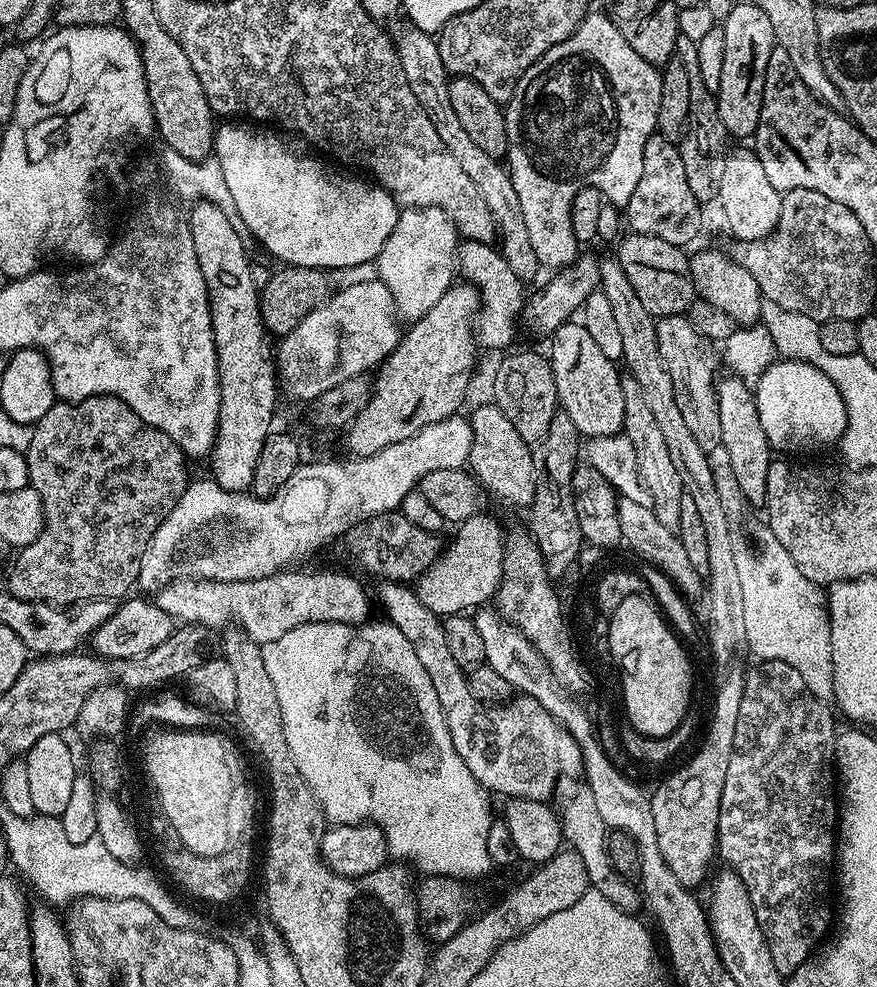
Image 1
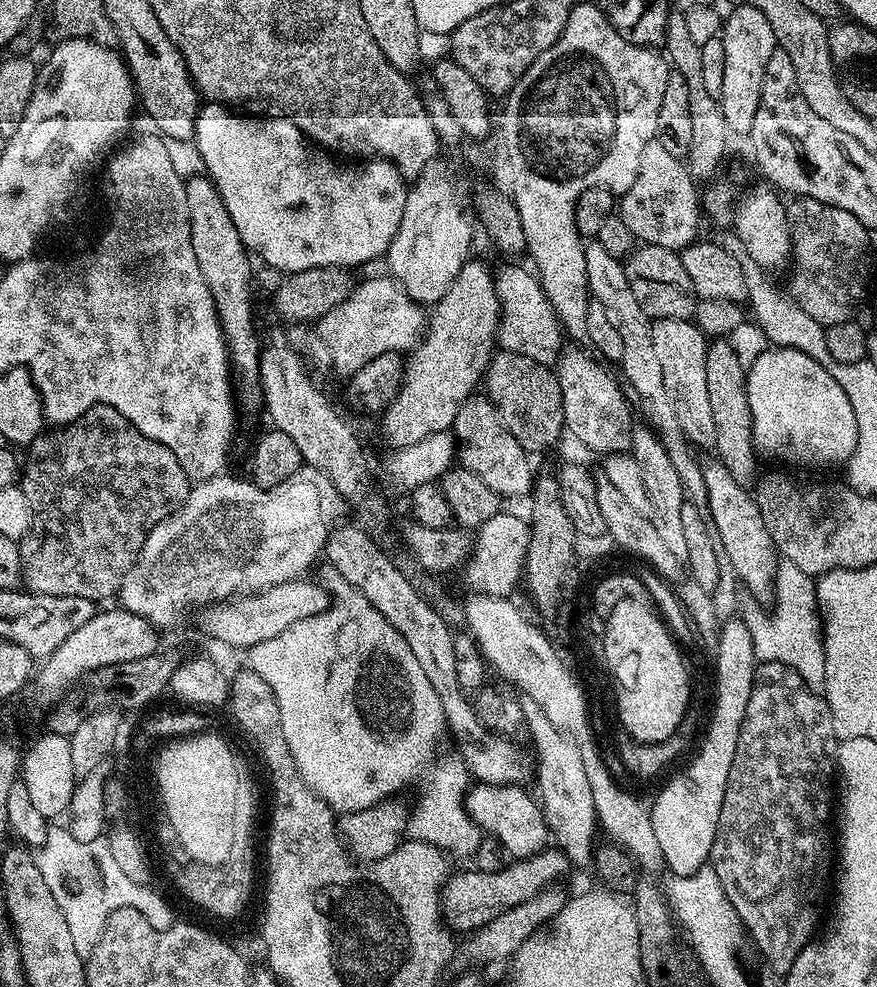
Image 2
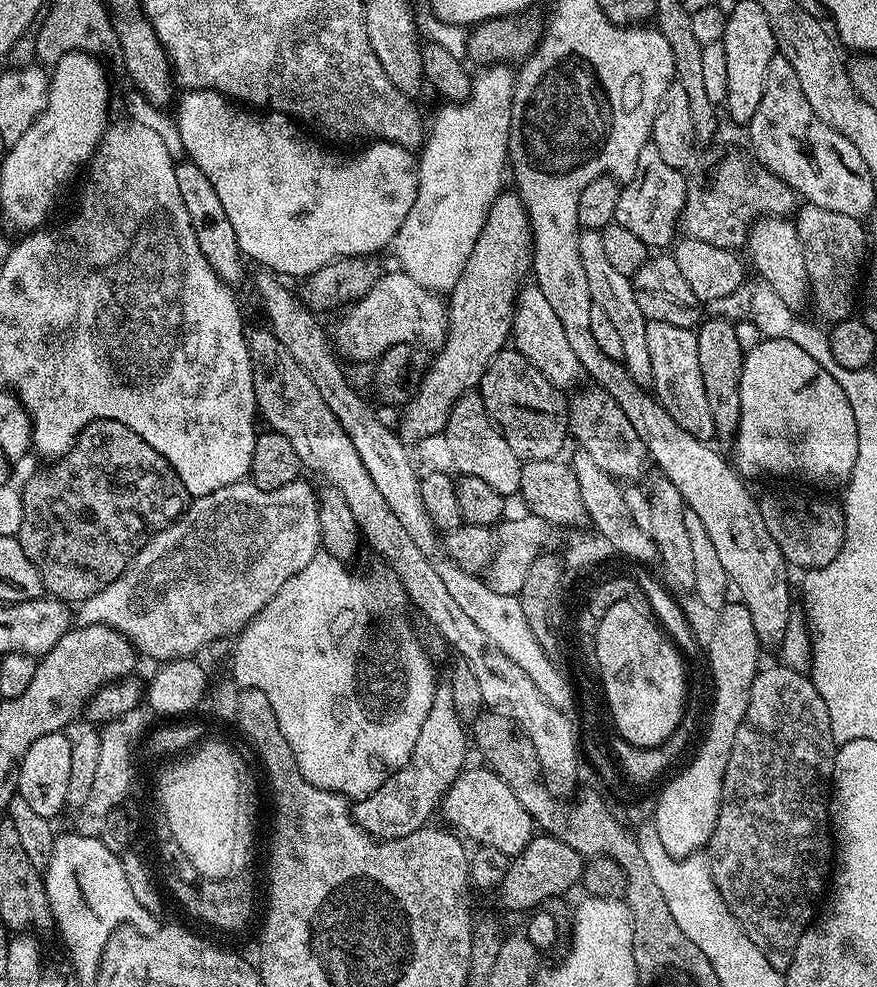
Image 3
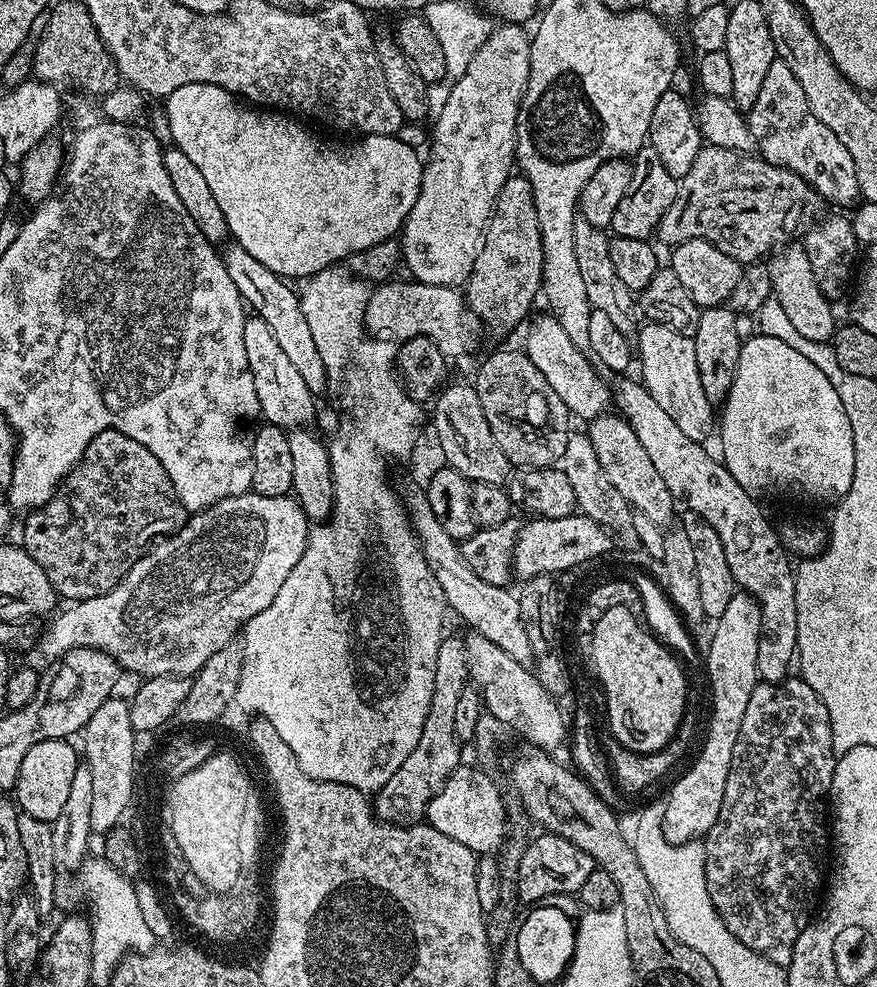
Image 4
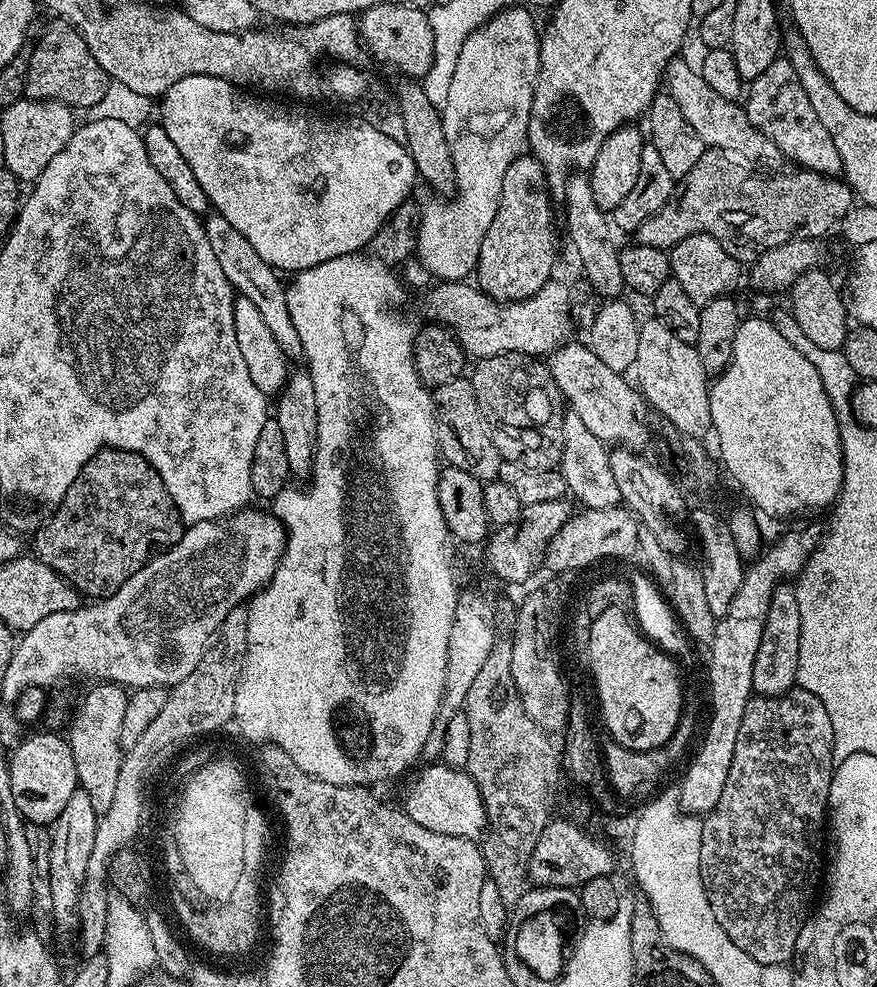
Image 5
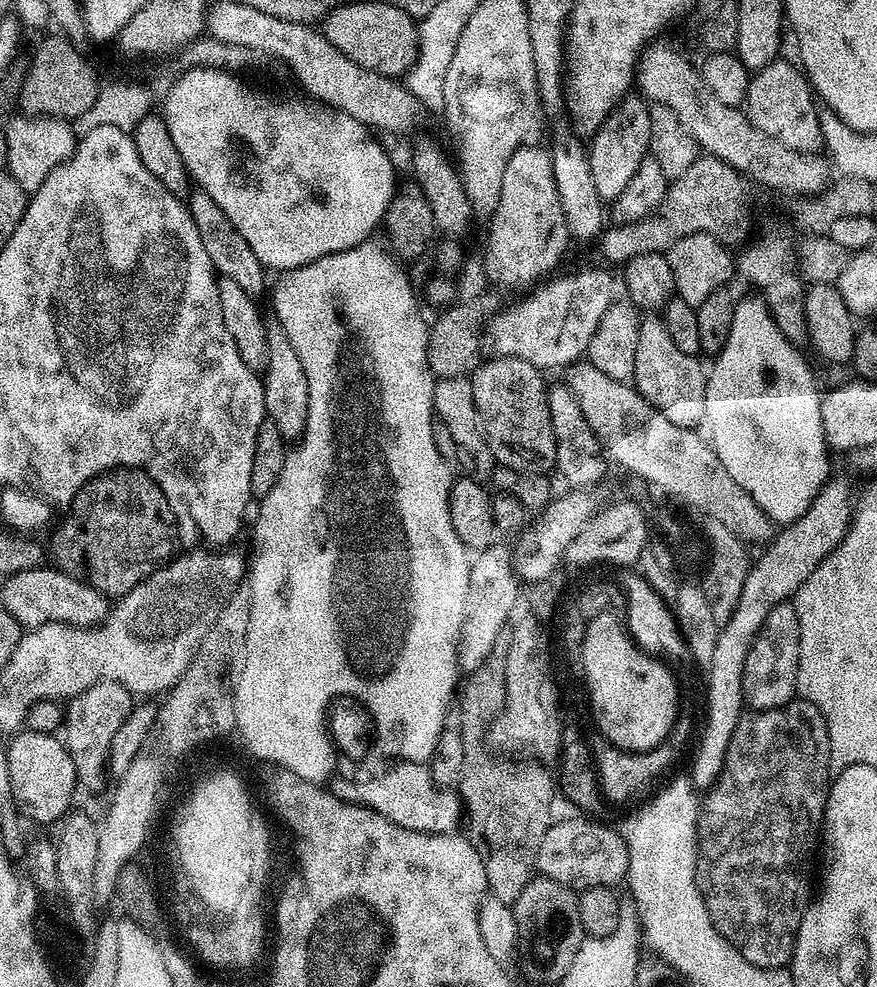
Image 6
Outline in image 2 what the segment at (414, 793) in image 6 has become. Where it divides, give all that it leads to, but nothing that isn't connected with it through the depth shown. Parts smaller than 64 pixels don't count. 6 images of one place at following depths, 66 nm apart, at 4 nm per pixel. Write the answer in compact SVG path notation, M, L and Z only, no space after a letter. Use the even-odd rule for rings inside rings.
M481 784L469 787L464 809L477 828L492 836L504 847L509 857L525 860L535 852L544 851L550 840L544 811L535 795L528 796L527 787L519 784Z

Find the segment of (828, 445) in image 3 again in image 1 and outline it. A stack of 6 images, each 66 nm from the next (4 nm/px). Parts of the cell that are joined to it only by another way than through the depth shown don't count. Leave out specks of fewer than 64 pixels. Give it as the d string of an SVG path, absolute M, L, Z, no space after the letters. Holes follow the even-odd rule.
M777 359L755 381L754 395L762 430L766 430L766 438L780 454L812 452L827 444L835 445L848 425L846 406L842 394L838 394L838 386L834 386L822 370L806 362Z

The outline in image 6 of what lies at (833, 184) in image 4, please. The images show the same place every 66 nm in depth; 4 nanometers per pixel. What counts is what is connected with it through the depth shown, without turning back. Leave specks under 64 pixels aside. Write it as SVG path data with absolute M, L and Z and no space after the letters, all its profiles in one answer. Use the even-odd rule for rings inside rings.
M784 59L771 60L766 67L755 69L751 73L746 101L747 118L750 123L773 136L778 142L790 146L790 150L819 153L824 136L820 132L817 101L814 99L812 85L795 63L792 65Z

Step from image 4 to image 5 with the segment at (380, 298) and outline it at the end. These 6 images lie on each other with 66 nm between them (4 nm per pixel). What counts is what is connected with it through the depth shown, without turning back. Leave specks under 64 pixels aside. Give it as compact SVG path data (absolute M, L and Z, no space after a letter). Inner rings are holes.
M436 282L424 296L429 321L444 325L460 343L465 357L485 360L507 352L547 357L569 339L572 332L572 296L564 284L549 282L525 300L500 303L489 299L468 282Z

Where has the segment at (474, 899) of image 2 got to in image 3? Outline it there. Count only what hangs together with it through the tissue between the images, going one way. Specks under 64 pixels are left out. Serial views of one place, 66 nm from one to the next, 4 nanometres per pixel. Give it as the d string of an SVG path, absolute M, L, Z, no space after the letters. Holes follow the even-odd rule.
M549 834L533 838L520 855L511 857L506 878L498 886L500 904L512 912L524 912L543 900L552 900L563 892L581 883L584 874L585 857L572 849L558 837Z

